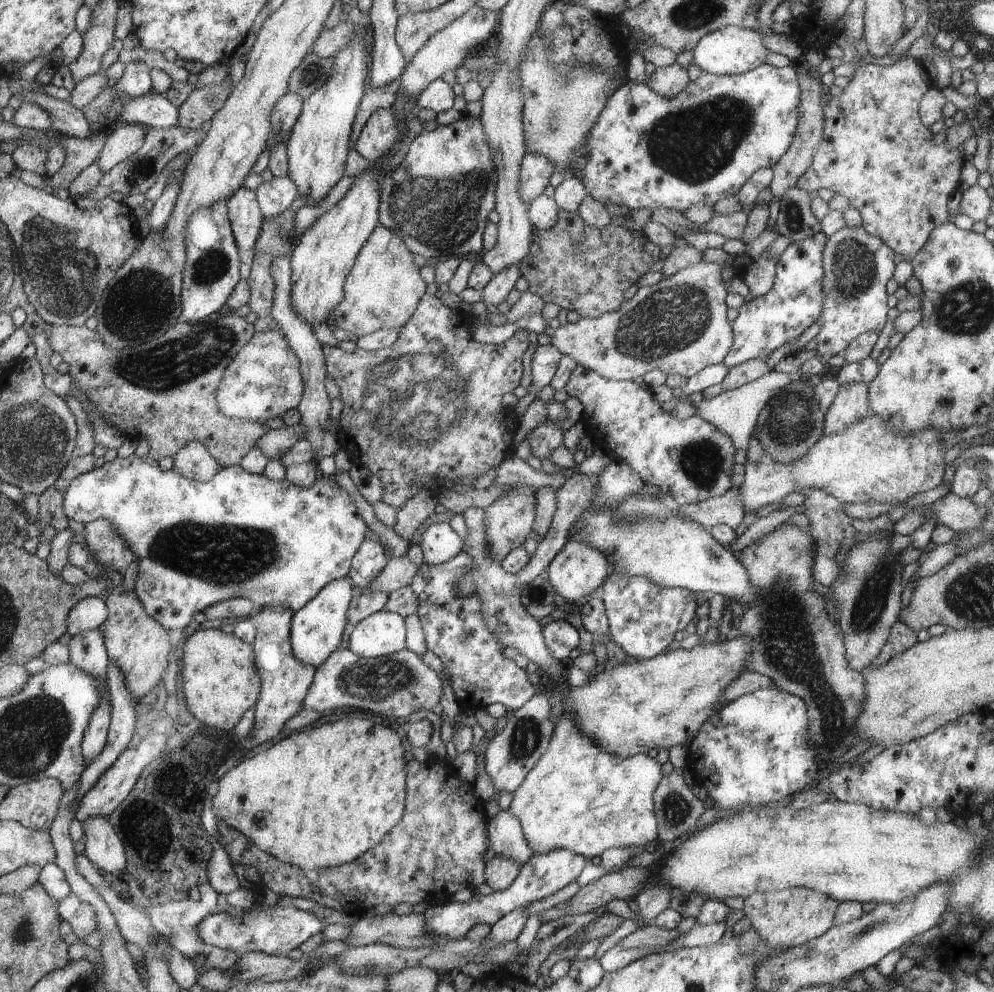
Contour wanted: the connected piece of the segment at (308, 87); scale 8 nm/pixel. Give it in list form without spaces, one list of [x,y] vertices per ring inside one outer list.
[[[311,52],[290,78],[290,91],[303,97],[314,94],[328,82],[334,70],[334,57],[320,57]]]

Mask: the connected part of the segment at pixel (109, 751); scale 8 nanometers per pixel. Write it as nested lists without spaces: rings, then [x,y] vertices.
[[[109,662],[108,676],[106,676],[106,684],[108,684],[108,695],[110,700],[111,721],[109,724],[109,731],[107,734],[107,741],[102,749],[102,752],[91,762],[87,763],[83,770],[83,776],[78,782],[78,799],[80,800],[94,784],[100,780],[100,776],[114,764],[114,761],[126,750],[130,743],[134,733],[136,733],[136,717],[134,708],[136,708],[137,702],[134,702],[130,690],[126,688],[126,680],[124,680],[124,674],[122,670],[114,664]]]

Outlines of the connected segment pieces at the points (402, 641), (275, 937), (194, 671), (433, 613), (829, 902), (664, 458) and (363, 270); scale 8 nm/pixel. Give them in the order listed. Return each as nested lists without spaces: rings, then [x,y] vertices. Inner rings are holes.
[[[382,609],[355,624],[348,649],[358,656],[381,659],[406,649],[406,619]]]
[[[275,907],[273,909],[242,911],[235,916],[227,912],[218,912],[204,918],[198,924],[198,934],[206,947],[218,947],[231,950],[239,957],[247,952],[256,951],[272,956],[287,957],[292,950],[309,940],[311,936],[321,933],[326,925],[311,912],[294,907]]]
[[[204,629],[186,636],[183,651],[182,692],[188,712],[214,730],[232,730],[262,694],[254,645],[240,640],[234,633]]]
[[[466,552],[444,564],[422,563],[408,586],[418,596],[417,614],[425,632],[427,650],[442,660],[461,710],[486,709],[496,702],[518,710],[536,693],[534,686],[530,684],[525,670],[510,664],[510,659],[504,660],[504,644],[487,624],[483,598],[478,595],[458,596],[460,590],[456,586],[475,564],[475,557]]]
[[[787,888],[780,892],[756,892],[744,900],[744,914],[751,926],[758,932],[760,939],[772,948],[781,951],[806,944],[822,936],[835,926],[835,914],[839,908],[839,900],[814,892],[807,888]]]
[[[578,365],[566,383],[565,390],[569,397],[576,397],[584,405],[582,418],[579,420],[584,430],[594,442],[594,447],[600,448],[612,459],[628,463],[640,474],[643,484],[654,484],[663,490],[664,494],[677,500],[679,506],[696,504],[706,499],[719,497],[732,486],[730,468],[734,464],[733,440],[724,434],[714,424],[700,418],[698,415],[680,420],[673,412],[664,411],[662,403],[658,404],[648,388],[638,386],[633,380],[615,381],[600,376],[592,369]]]
[[[379,225],[359,252],[347,276],[343,303],[336,307],[329,326],[341,328],[354,336],[366,336],[380,329],[397,329],[406,324],[426,294],[427,281],[414,264],[414,253],[404,244],[403,237]]]

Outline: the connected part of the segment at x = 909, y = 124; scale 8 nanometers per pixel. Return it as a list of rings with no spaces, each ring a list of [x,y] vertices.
[[[901,56],[900,61],[895,62],[893,65],[875,65],[866,64],[858,69],[854,73],[854,80],[850,80],[848,85],[843,88],[840,96],[829,95],[828,108],[824,108],[826,114],[825,131],[823,132],[823,139],[820,141],[819,150],[815,152],[814,162],[811,164],[810,170],[806,172],[799,179],[797,186],[800,186],[802,190],[806,190],[813,195],[820,188],[826,188],[832,190],[835,195],[841,194],[846,196],[850,201],[850,207],[854,207],[864,220],[862,227],[867,229],[872,236],[880,237],[887,243],[888,248],[891,248],[894,252],[901,254],[904,261],[911,261],[923,250],[923,247],[930,242],[931,232],[939,227],[940,224],[947,223],[950,219],[950,212],[948,211],[948,197],[952,195],[956,190],[960,189],[960,172],[962,172],[962,166],[965,164],[965,157],[963,153],[963,145],[958,148],[948,148],[948,144],[941,143],[936,144],[936,132],[932,132],[932,128],[928,128],[922,121],[921,102],[923,96],[928,91],[932,90],[934,86],[934,78],[928,74],[928,64],[924,64],[925,60],[916,60],[914,56]]]

